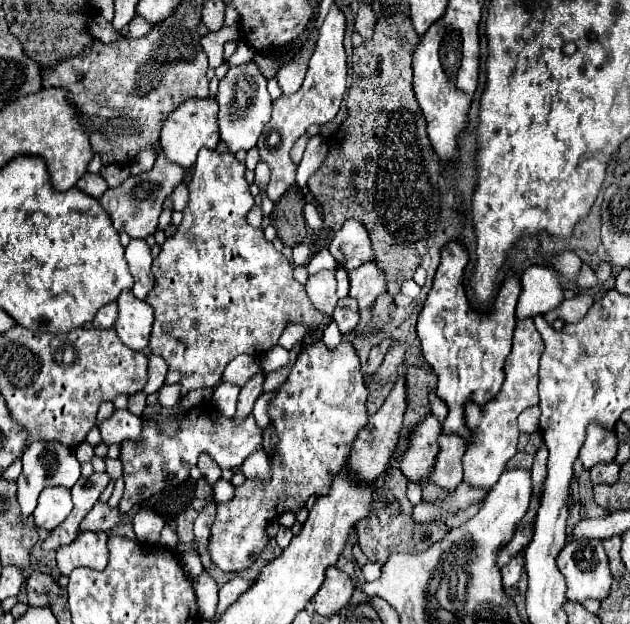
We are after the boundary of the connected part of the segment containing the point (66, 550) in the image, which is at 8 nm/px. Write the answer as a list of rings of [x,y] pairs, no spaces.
[[[80,532],[70,546],[60,546],[56,552],[58,568],[68,576],[74,568],[86,566],[102,570],[108,564],[108,534],[106,532]]]

